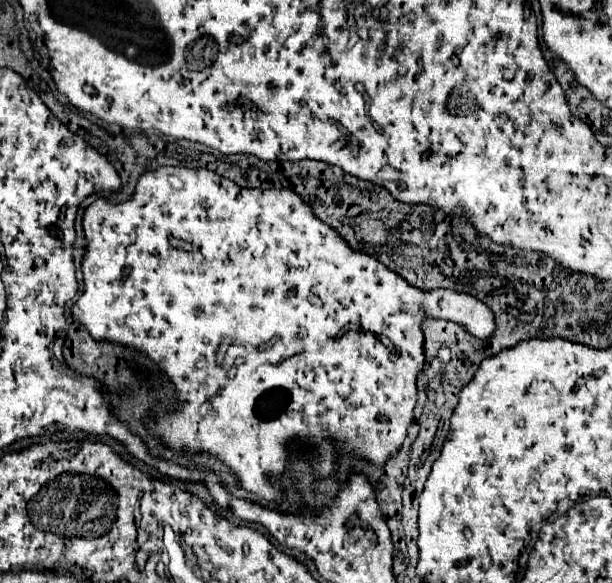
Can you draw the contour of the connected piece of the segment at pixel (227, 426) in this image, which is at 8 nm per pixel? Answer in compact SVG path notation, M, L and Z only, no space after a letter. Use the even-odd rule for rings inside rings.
M160 167L160 169L156 169L156 171L144 173L144 175L140 177L138 185L136 185L136 193L134 193L132 201L114 205L114 203L110 203L110 201L106 201L106 199L96 199L96 201L86 209L86 215L84 215L84 233L86 233L86 241L88 241L88 245L86 245L86 255L84 255L84 261L82 261L84 295L82 295L82 297L76 301L76 305L72 307L74 319L78 319L78 321L90 331L90 335L92 335L94 339L98 339L98 341L100 341L100 339L108 339L108 341L118 343L118 345L122 345L122 347L132 347L132 349L144 351L156 365L160 365L160 369L166 373L166 377L176 385L176 389L178 389L178 399L180 399L180 403L182 403L182 407L184 407L184 409L178 409L176 413L166 413L166 411L160 411L160 409L158 409L158 411L156 411L156 417L146 421L146 427L150 427L150 431L154 431L158 437L162 437L164 443L166 443L168 447L172 447L174 451L186 451L186 453L204 451L204 453L208 453L208 455L212 455L212 457L218 457L220 461L228 463L230 469L232 469L232 473L240 479L242 487L244 487L248 493L254 493L254 495L258 495L260 499L266 499L266 501L274 501L274 499L280 501L280 499L282 499L280 489L274 487L274 485L270 485L268 481L270 481L270 479L278 479L278 477L284 473L284 465L286 465L286 461L288 461L288 459L286 459L286 441L292 441L292 439L298 439L298 437L306 437L306 435L320 437L320 439L328 439L328 437L330 437L330 439L338 441L340 447L350 449L350 451L354 451L354 453L358 453L358 455L370 459L374 465L384 465L384 461L386 461L390 455L394 455L394 453L398 451L398 447L400 447L400 445L404 443L404 439L406 439L406 429L408 429L408 425L412 423L412 411L414 411L414 405L416 405L416 375L418 375L418 373L422 371L422 367L424 367L424 363L422 363L422 331L420 331L420 323L422 323L426 317L436 317L436 319L460 323L468 333L472 333L474 337L478 337L478 339L482 339L482 341L490 339L490 337L494 335L494 331L496 331L494 313L492 313L490 307L484 305L480 299L476 299L474 295L458 293L458 291L450 291L450 289L436 289L436 291L426 293L426 291L420 291L420 289L408 285L400 275L388 271L388 269L386 269L382 263L378 263L374 257L368 257L368 255L364 255L364 253L352 251L352 249L348 247L348 243L346 243L344 239L340 239L332 227L324 225L322 221L317 219L312 211L312 206L306 205L306 203L300 199L300 195L296 195L294 191L290 191L290 189L244 189L244 187L238 187L234 181L224 179L224 177L220 177L220 175L216 175L216 173L208 171L208 169ZM172 237L174 237L174 239L182 239L184 243L190 243L192 247L196 247L196 251L194 251L194 253L188 253L188 251L180 251L180 249L172 247ZM296 355L300 355L300 363L302 363L302 367L300 367L300 377L296 375L296 367L294 367L294 373L280 373L280 371L278 371L280 363L286 361L286 359L292 359L292 357L296 357ZM232 367L236 367L236 375L234 375L234 377L228 377L228 371L230 371ZM380 417L386 417L388 423L378 423Z

